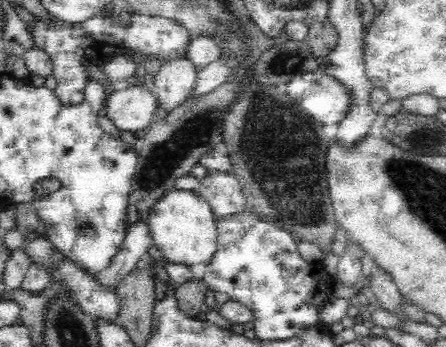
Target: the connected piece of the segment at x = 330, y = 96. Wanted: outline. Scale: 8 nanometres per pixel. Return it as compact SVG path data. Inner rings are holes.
M321 70L293 75L286 94L309 117L324 124L336 124L348 108L347 89Z

